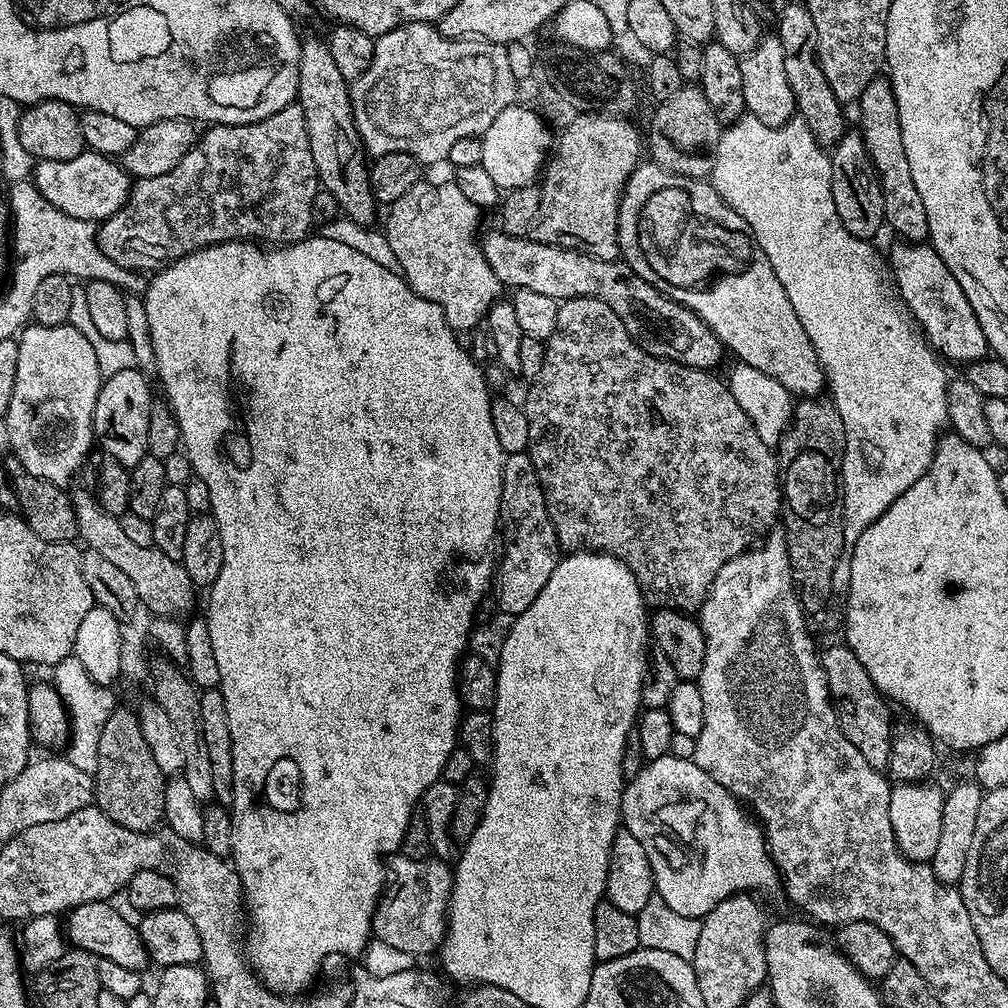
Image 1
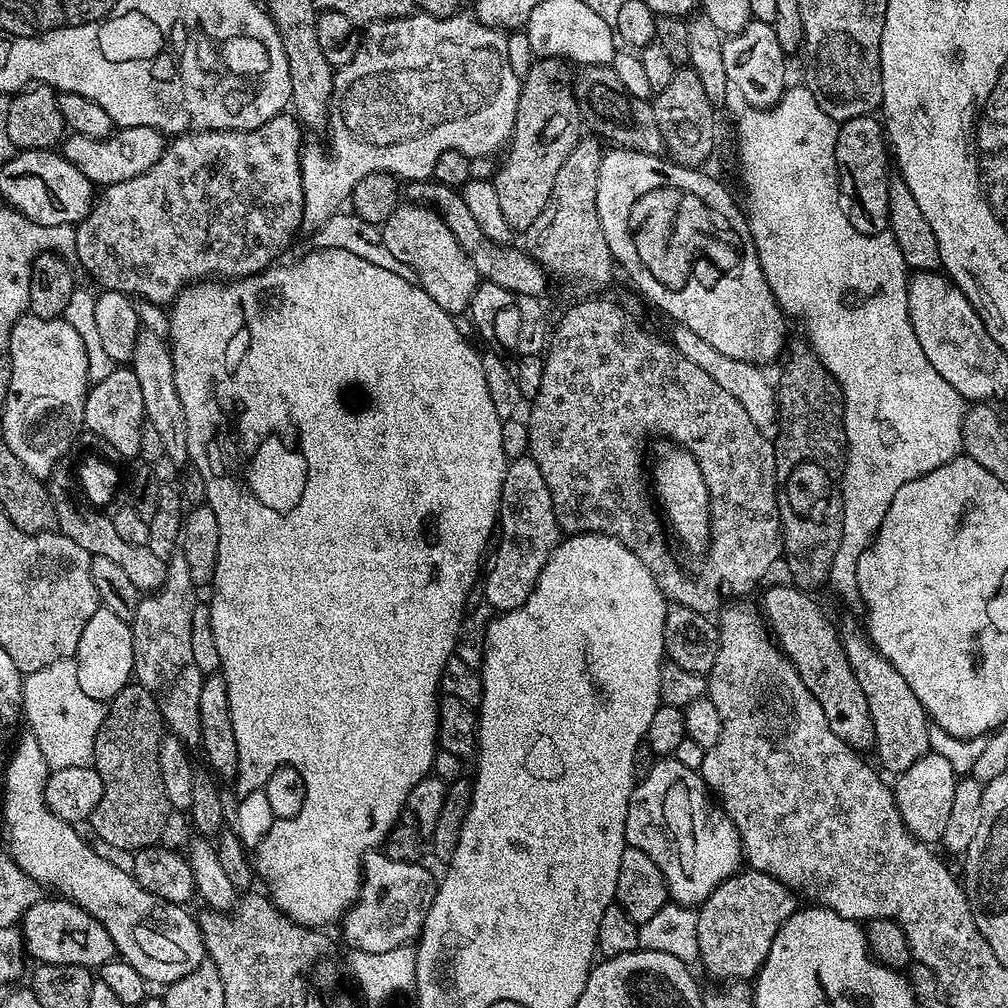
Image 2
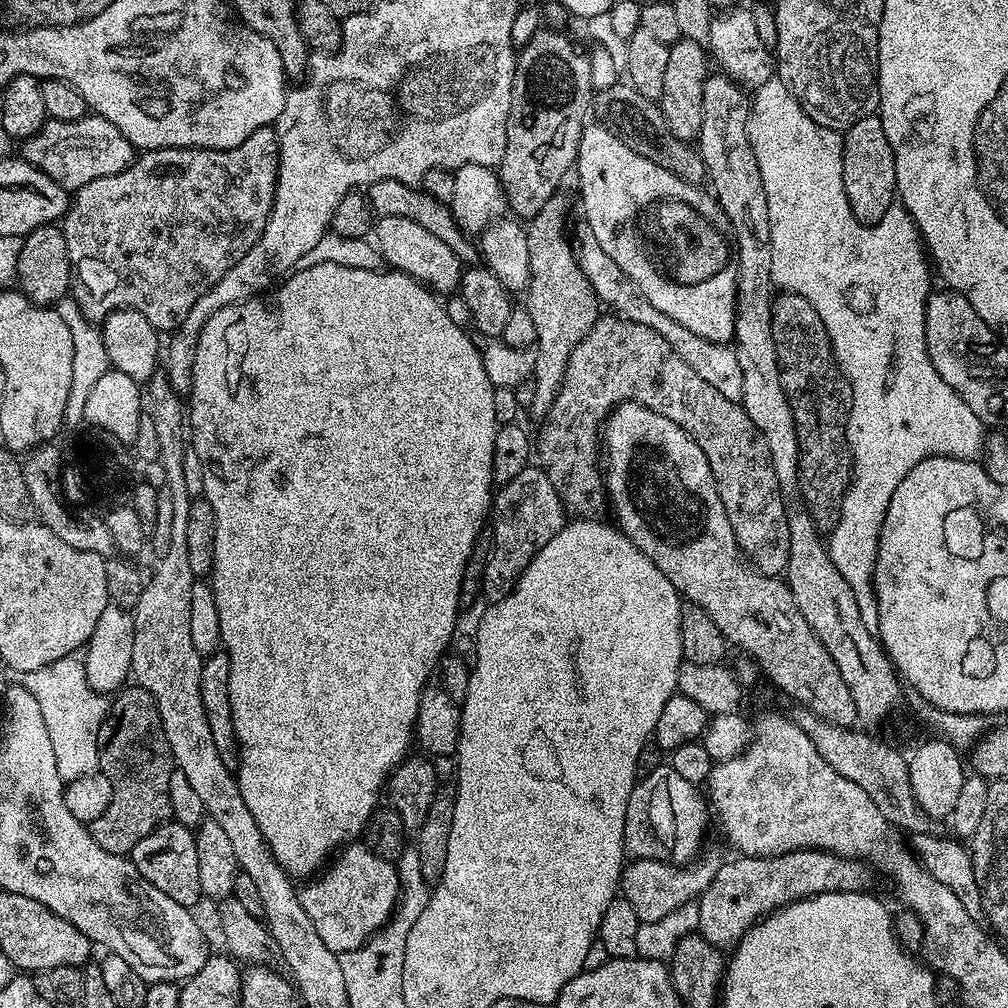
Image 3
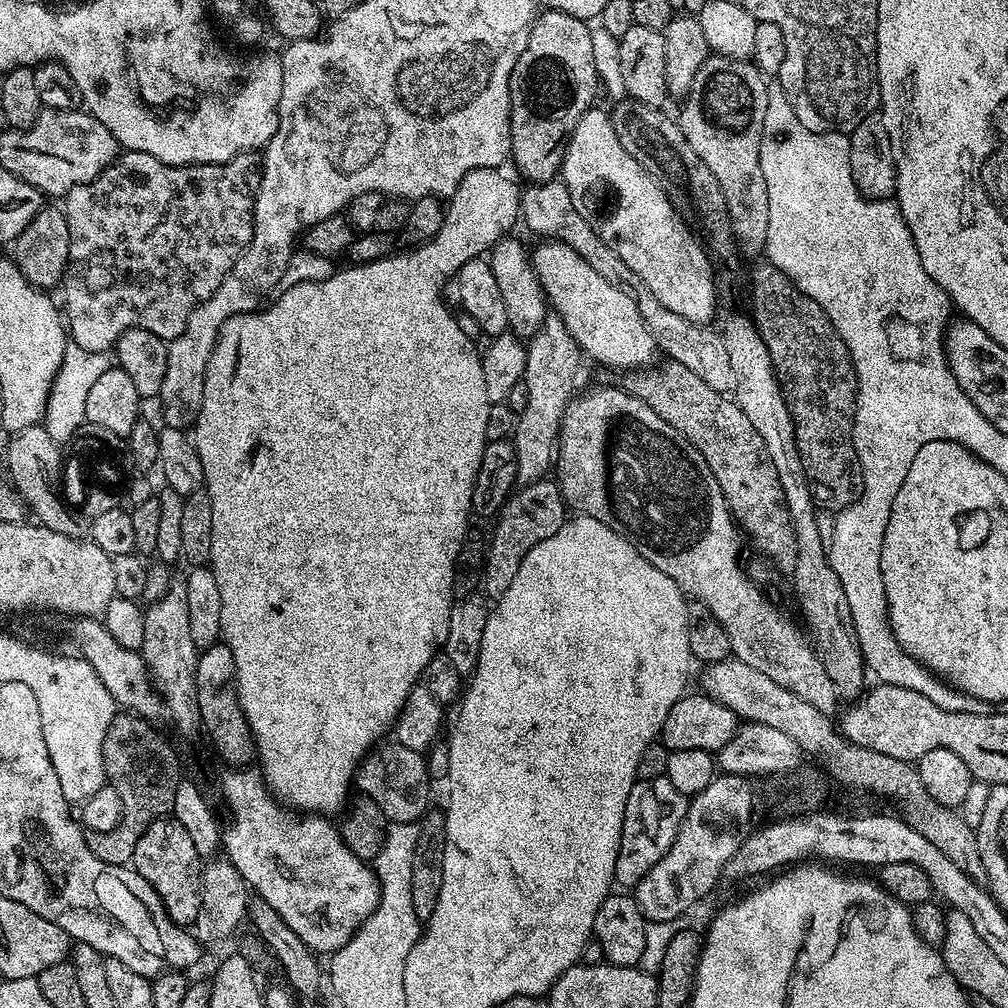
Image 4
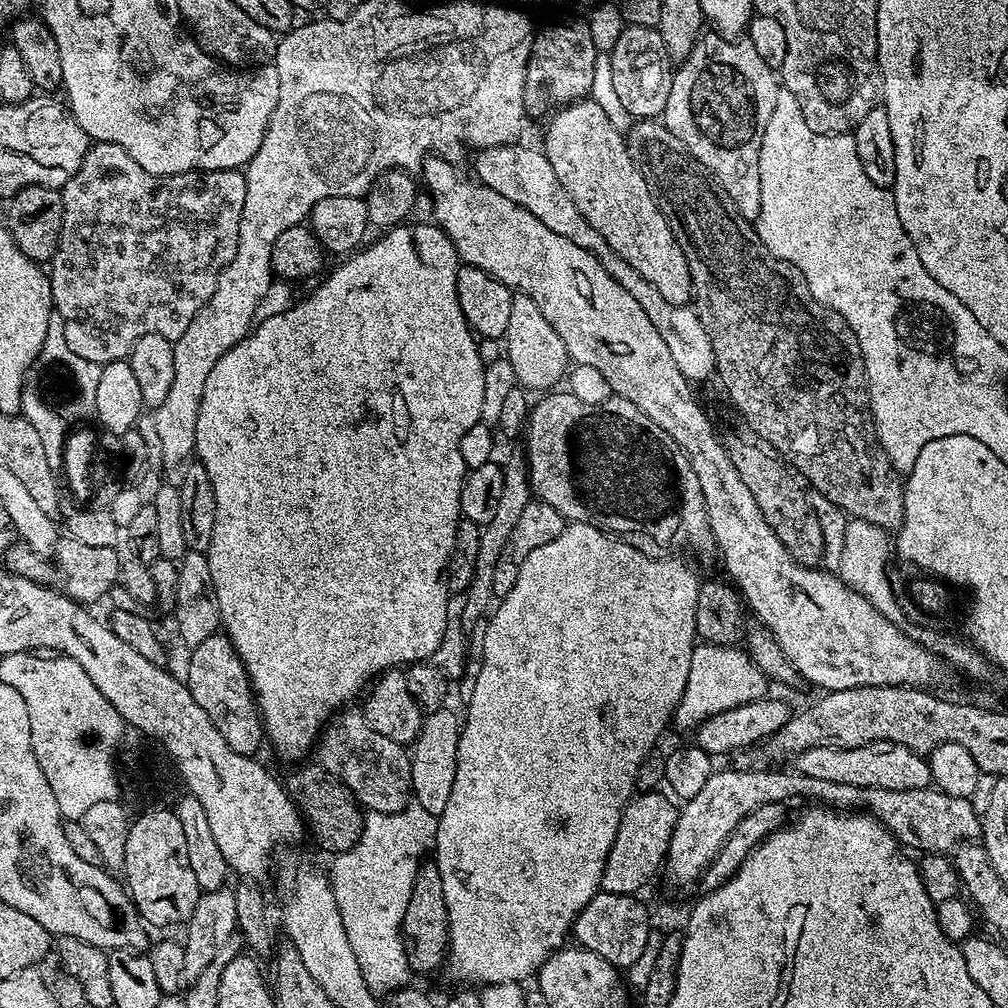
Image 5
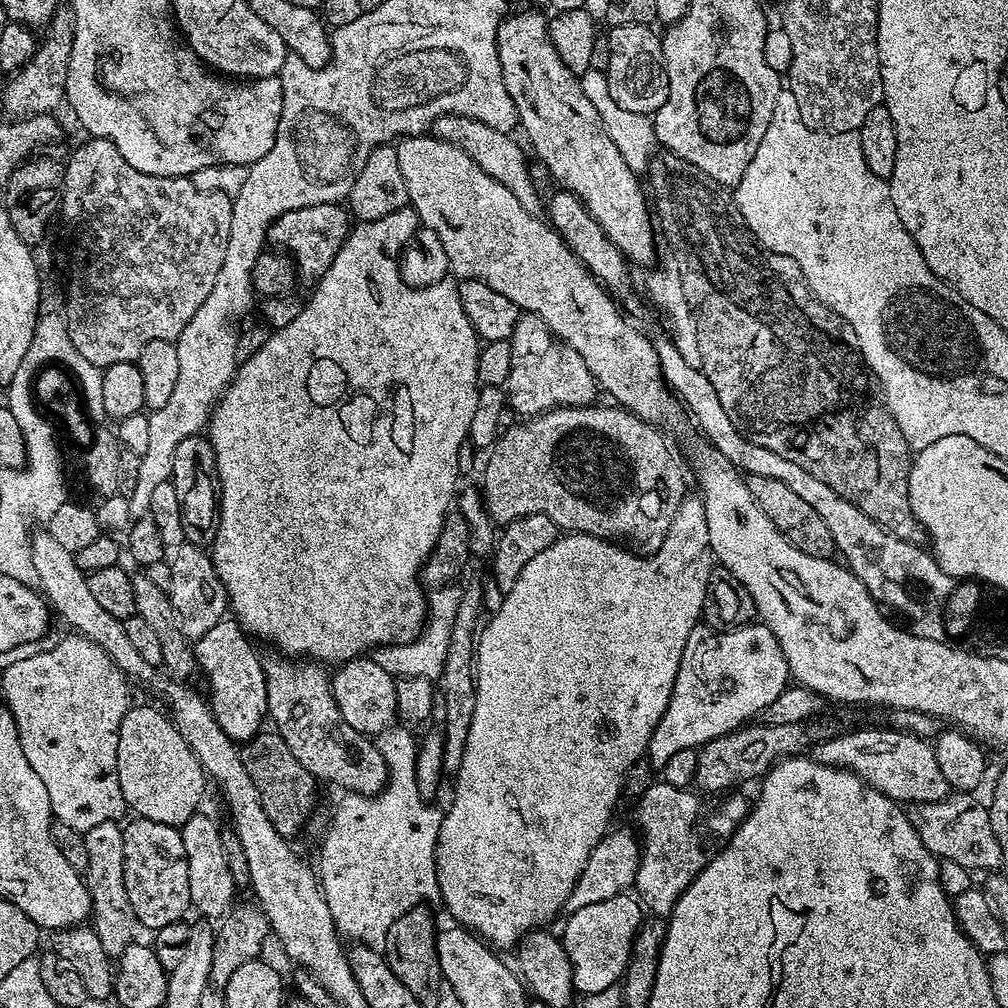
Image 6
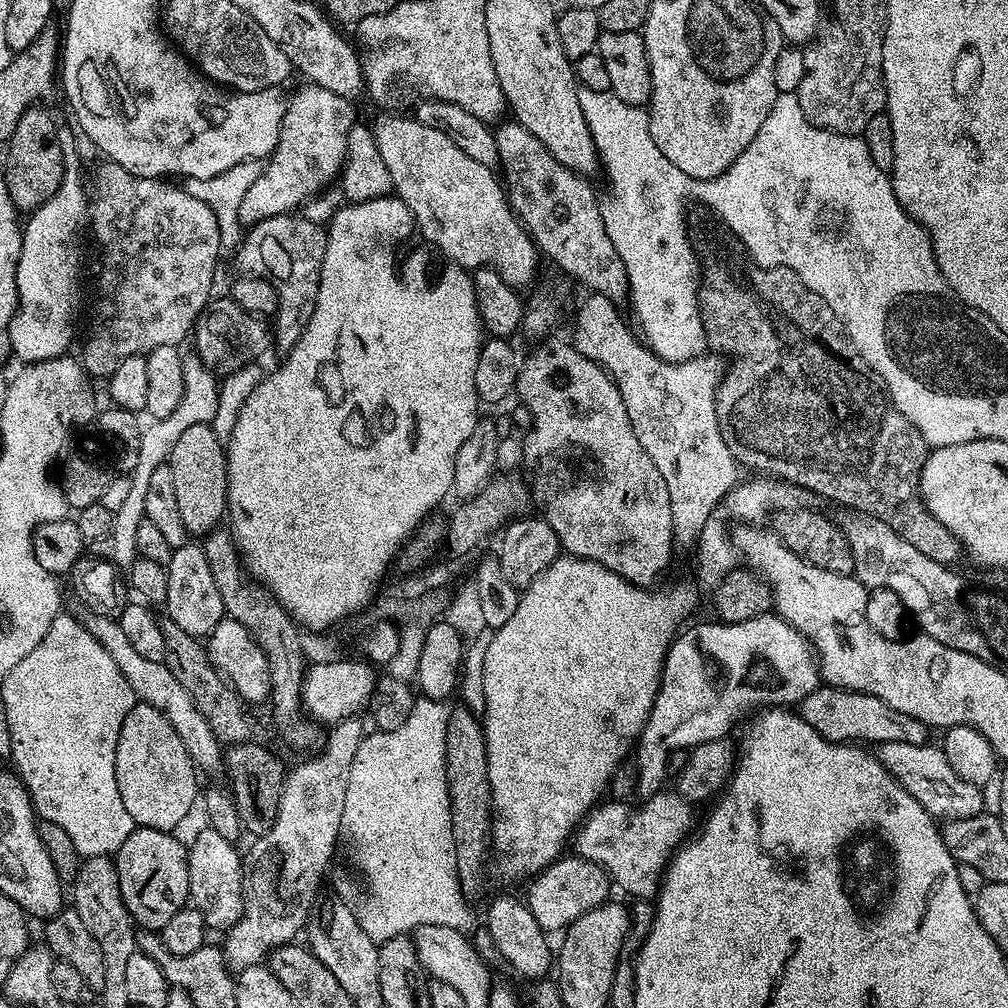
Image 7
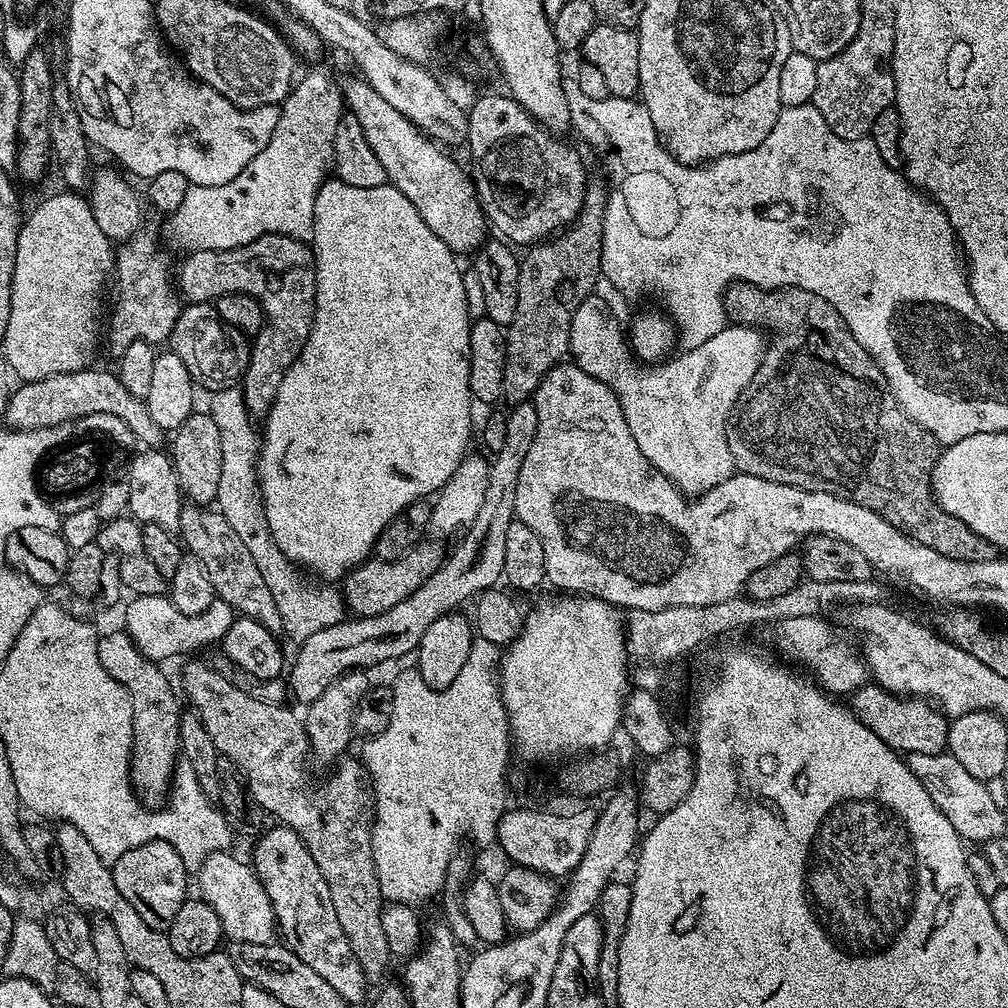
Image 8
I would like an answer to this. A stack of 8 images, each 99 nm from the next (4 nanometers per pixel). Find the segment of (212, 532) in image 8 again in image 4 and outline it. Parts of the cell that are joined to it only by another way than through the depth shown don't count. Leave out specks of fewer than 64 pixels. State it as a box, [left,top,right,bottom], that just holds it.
[354,742,429,824]

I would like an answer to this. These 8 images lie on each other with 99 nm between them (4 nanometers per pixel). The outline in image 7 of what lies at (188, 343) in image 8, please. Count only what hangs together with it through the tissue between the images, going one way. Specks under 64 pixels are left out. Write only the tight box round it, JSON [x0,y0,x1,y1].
[194,298,274,378]

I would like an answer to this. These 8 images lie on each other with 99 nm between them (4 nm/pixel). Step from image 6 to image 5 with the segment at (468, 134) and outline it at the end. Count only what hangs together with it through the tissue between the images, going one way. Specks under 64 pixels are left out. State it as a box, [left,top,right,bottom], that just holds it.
[475,142,716,382]

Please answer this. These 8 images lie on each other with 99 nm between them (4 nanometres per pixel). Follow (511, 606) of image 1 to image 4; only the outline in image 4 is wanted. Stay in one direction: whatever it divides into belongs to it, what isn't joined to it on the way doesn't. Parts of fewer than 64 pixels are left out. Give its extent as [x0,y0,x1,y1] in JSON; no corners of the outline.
[482,479,565,598]

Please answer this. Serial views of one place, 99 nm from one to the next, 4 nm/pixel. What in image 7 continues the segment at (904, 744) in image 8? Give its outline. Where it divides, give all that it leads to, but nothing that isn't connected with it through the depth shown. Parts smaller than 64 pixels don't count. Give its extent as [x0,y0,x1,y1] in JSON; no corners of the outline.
[798,688,930,746]

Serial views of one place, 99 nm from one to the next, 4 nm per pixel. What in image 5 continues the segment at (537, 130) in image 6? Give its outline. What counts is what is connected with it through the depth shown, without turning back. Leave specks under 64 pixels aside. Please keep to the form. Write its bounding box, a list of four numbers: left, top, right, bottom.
[543,98,692,304]

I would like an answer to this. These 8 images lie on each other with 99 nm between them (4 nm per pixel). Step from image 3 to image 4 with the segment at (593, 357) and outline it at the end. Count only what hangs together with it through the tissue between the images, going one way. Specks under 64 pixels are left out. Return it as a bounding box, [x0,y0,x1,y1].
[630,360,798,574]

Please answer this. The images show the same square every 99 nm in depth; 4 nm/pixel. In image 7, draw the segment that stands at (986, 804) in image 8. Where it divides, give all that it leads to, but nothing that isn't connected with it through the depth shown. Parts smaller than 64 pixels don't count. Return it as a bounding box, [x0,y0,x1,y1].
[875,742,984,822]

